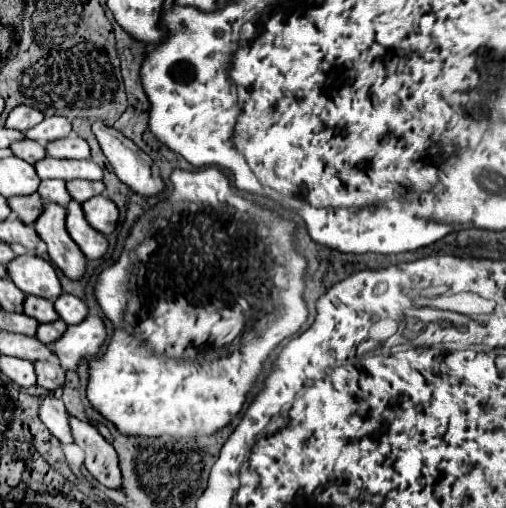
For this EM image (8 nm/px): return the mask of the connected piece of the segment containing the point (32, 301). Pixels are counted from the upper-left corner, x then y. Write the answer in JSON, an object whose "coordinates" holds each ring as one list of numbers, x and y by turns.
{"coordinates":[[25,296,25,308,23,312,31,318,35,318,37,322,53,322,57,320,57,312,53,308,53,302,39,298,39,296]]}

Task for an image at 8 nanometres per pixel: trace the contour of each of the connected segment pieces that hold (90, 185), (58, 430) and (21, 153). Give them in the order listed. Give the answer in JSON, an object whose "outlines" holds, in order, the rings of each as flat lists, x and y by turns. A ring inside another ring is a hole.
{"outlines":[[[69,180,65,182,67,188,69,188,69,194,73,200,77,202,85,202,89,200,91,196,97,196,97,194,103,194,105,186,103,182,89,182,89,180]],[[41,396,41,406,39,406,39,418,47,426,47,430,63,444,73,442,69,422,67,422,67,410,63,402,55,396]],[[23,138,23,140,19,140,19,142,13,142,9,148,11,148,11,152,13,152,17,158,21,158,21,160,25,160,25,162,29,162,29,164,35,164,37,160,41,160,41,158,47,154,41,144,33,142,33,140,27,140,27,138]]]}

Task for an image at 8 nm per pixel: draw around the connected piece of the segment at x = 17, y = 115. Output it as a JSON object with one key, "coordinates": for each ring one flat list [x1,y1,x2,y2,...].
{"coordinates":[[17,106,17,108,13,108,13,110,9,112,9,116,7,116,7,120,5,120,5,126,25,132,25,130,33,128,35,124,39,124,43,118,45,118,43,112,31,108,31,106]]}

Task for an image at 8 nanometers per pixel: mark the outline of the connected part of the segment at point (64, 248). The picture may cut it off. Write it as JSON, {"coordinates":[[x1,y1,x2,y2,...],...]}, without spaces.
{"coordinates":[[53,202,45,204,45,212,35,220,39,238,47,244,49,258,69,278,81,278,85,272,85,256,65,230,65,208]]}

